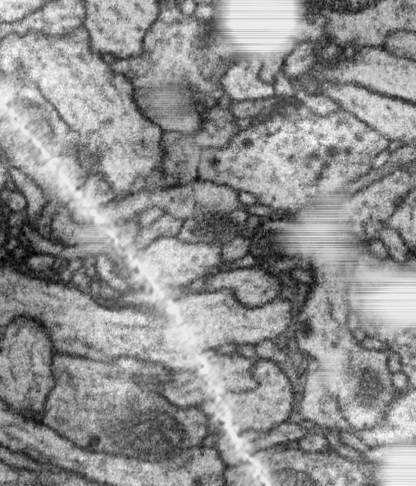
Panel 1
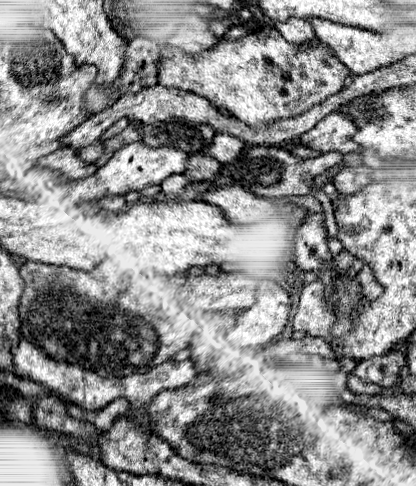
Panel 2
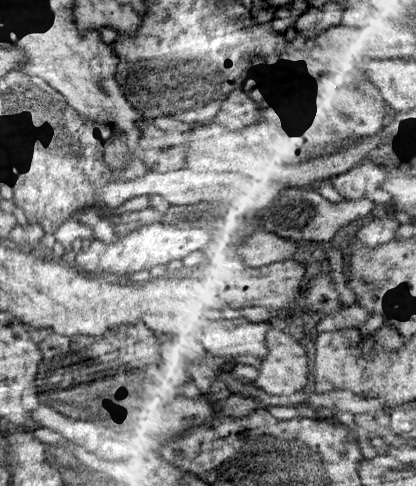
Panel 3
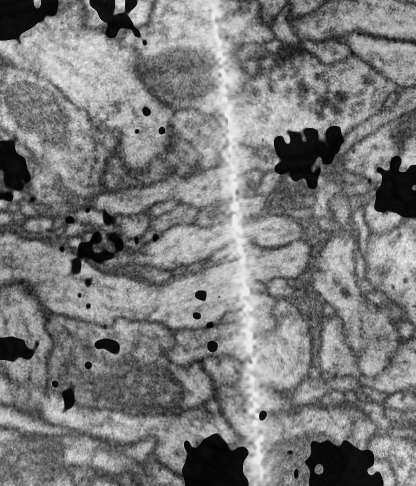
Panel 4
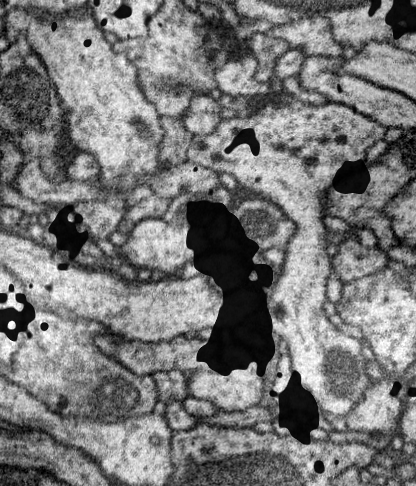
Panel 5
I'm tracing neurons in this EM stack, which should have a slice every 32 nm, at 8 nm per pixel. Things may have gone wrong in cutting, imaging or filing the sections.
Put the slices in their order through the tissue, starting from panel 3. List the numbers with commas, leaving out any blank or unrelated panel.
3, 2, 4, 1, 5

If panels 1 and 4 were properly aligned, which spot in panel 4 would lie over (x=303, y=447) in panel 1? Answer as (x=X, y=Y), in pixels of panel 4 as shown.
(x=321, y=404)

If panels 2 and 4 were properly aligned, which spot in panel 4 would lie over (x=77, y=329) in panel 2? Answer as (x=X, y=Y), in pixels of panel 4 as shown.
(x=102, y=380)

